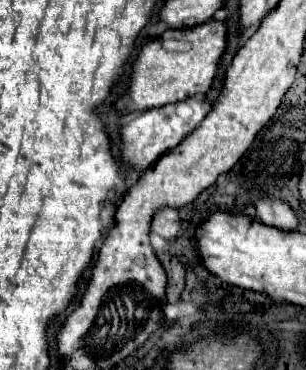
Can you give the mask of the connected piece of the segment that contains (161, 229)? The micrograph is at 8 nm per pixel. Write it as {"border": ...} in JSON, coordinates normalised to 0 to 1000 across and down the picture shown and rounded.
{"border":[[[526,559],[507,570],[500,592],[493,592],[493,624],[520,630],[533,646],[572,646],[592,630],[592,603],[585,603],[585,581],[572,565],[552,559]]]}

